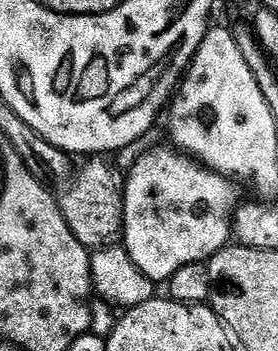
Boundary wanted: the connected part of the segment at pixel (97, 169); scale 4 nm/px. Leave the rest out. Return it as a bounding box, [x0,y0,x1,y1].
[59,159,125,250]

